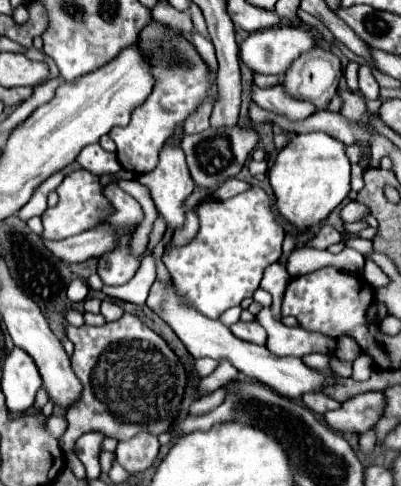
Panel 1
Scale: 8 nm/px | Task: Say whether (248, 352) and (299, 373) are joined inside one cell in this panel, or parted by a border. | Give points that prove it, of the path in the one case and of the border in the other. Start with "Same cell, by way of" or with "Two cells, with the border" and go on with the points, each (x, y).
Same cell, by way of (273, 365)

